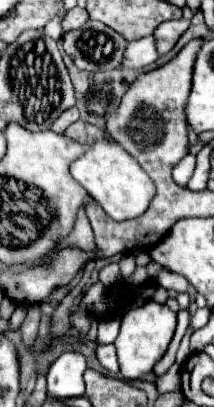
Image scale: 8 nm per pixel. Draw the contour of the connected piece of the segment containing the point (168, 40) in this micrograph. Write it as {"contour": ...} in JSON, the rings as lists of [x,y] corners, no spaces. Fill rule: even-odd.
{"contour":[[[184,18],[161,23],[161,25],[155,29],[155,33],[153,33],[155,39],[157,39],[157,45],[159,45],[159,53],[161,53],[161,55],[169,53],[169,51],[175,47],[175,43],[179,41],[179,37],[189,28],[190,24],[191,22]]]}

